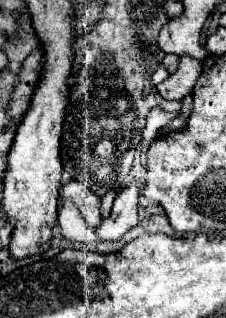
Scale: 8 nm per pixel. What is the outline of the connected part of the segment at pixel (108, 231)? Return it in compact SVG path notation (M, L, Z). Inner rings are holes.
M137 183L129 189L123 189L121 195L117 195L113 201L111 217L105 219L97 229L97 237L103 241L119 241L129 229L133 229L139 223L137 201L139 201Z

